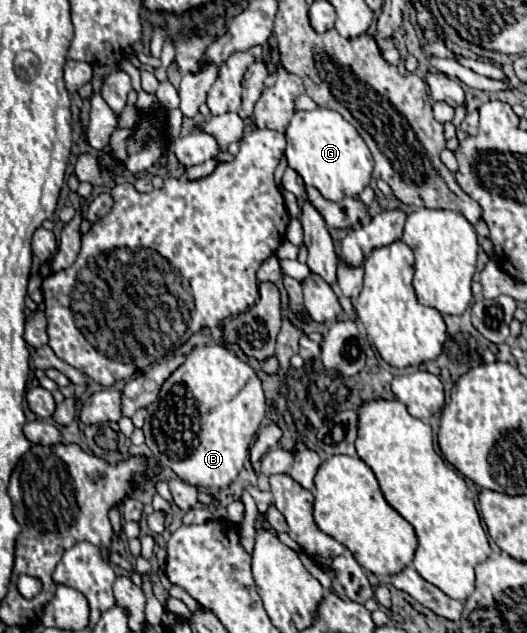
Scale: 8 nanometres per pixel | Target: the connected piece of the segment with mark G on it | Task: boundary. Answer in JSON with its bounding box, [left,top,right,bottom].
[285,108,373,202]

